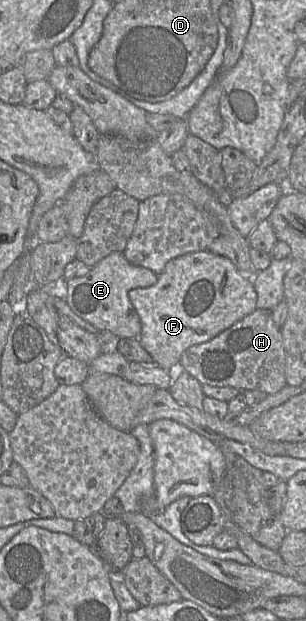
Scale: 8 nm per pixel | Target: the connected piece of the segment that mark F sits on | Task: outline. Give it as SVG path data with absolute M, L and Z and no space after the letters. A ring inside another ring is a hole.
M208 250L170 260L155 285L131 289L128 297L141 321L140 344L151 355L154 363L168 372L180 363L186 349L213 339L257 309L257 294L252 278L241 273L229 259Z

